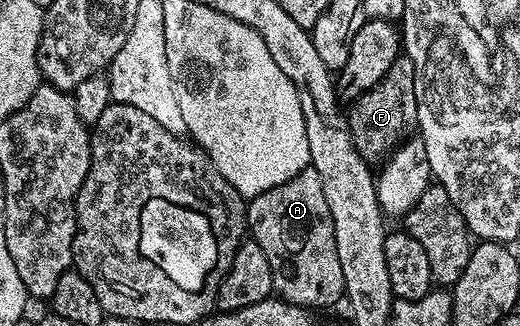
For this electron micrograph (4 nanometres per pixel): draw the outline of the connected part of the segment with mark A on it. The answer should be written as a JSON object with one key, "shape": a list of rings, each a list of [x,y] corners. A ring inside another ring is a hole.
{"shape":[[[312,165],[304,167],[291,181],[283,181],[283,185],[275,185],[275,189],[267,189],[267,193],[259,193],[247,203],[247,223],[251,228],[251,238],[257,242],[259,249],[267,256],[267,262],[271,264],[271,277],[273,278],[274,292],[287,303],[293,303],[296,307],[314,309],[324,303],[333,303],[345,294],[345,282],[343,281],[343,265],[339,265],[339,253],[335,249],[335,226],[332,225],[331,212],[327,209],[326,198],[323,197],[323,181],[319,181],[319,173],[315,173]]]}

